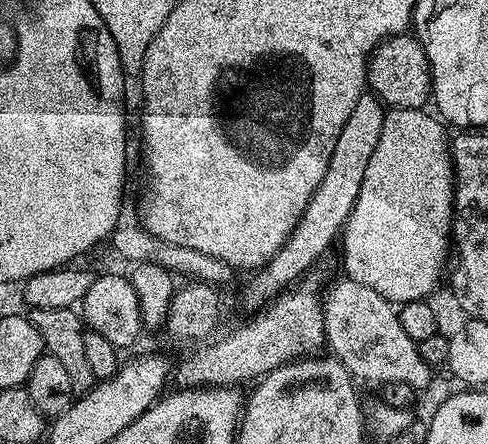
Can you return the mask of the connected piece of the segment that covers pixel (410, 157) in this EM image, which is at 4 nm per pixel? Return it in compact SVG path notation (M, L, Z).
M394 108L386 111L385 121L383 122L383 134L379 134L379 143L375 146L375 154L371 154L371 162L367 162L367 174L363 178L363 186L359 190L359 198L351 210L349 221L345 223L343 235L339 240L339 246L341 242L341 252L345 255L344 275L348 277L348 279L354 280L355 282L363 282L363 286L371 286L371 290L375 290L375 294L383 294L383 298L387 298L389 303L394 306L400 306L402 304L406 304L407 302L411 302L412 300L424 300L432 297L432 292L436 290L437 283L441 280L441 271L445 268L445 251L450 251L451 248L451 233L453 230L453 158L451 155L451 140L448 135L445 137L445 131L447 131L446 125L442 123L436 115L430 114L430 116L428 116L427 113L428 111L419 108Z

